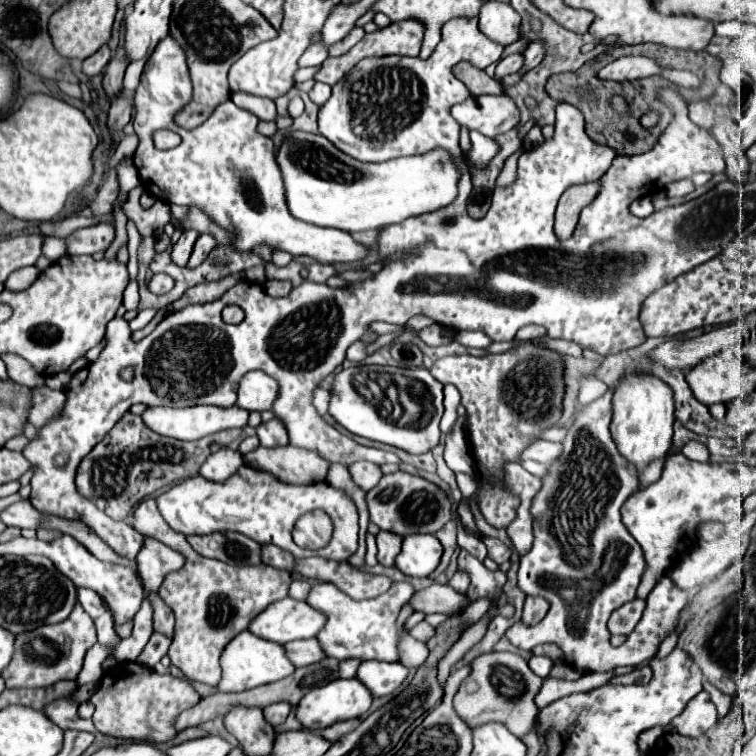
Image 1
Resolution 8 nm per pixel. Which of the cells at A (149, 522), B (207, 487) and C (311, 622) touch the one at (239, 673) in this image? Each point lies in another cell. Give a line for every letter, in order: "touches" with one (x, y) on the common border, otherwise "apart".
A: touches (221, 653)
B: apart
C: touches (265, 638)

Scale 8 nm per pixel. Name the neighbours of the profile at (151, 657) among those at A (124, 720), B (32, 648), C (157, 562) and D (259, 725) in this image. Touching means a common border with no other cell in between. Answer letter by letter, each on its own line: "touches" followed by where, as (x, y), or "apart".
A: touches (142, 664)
B: apart
C: apart
D: apart

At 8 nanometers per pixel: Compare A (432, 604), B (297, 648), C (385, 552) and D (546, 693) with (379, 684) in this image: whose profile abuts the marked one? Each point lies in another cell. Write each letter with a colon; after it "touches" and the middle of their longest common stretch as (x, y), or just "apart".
A: apart
B: apart
C: apart
D: apart

